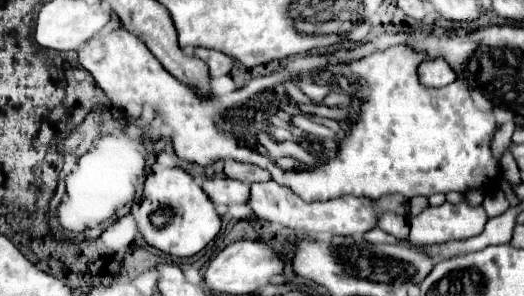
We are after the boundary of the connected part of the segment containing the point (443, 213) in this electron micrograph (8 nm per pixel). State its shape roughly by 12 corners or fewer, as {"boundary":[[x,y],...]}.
{"boundary":[[428,206],[410,220],[408,240],[432,246],[484,230],[482,206]]}

